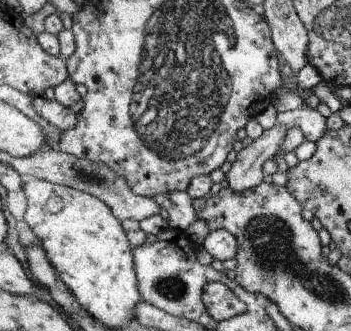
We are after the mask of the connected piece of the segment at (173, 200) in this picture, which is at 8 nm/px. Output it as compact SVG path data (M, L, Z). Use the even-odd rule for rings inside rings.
M171 191L168 193L157 193L152 198L159 209L168 212L170 226L178 229L190 229L197 220L197 215L192 203L192 198L186 191Z

